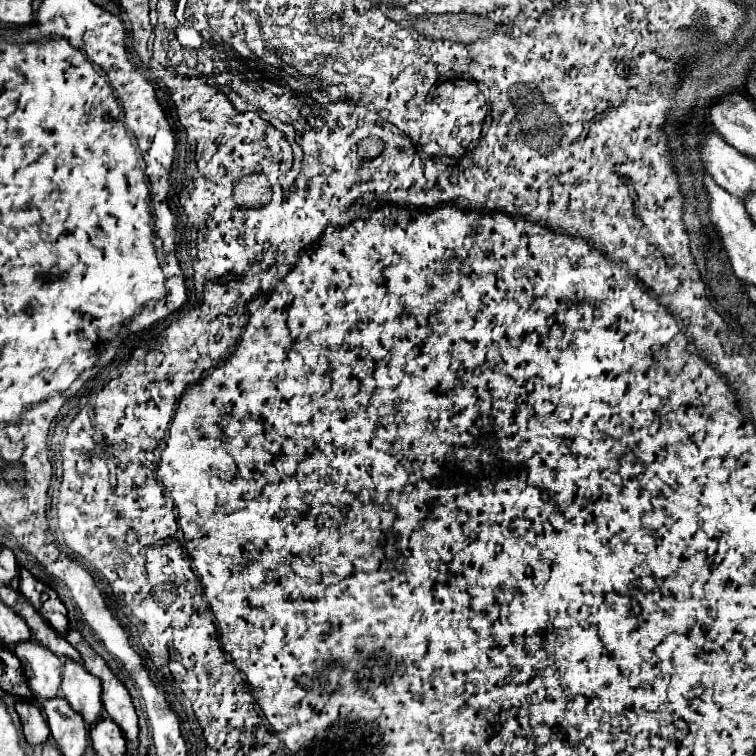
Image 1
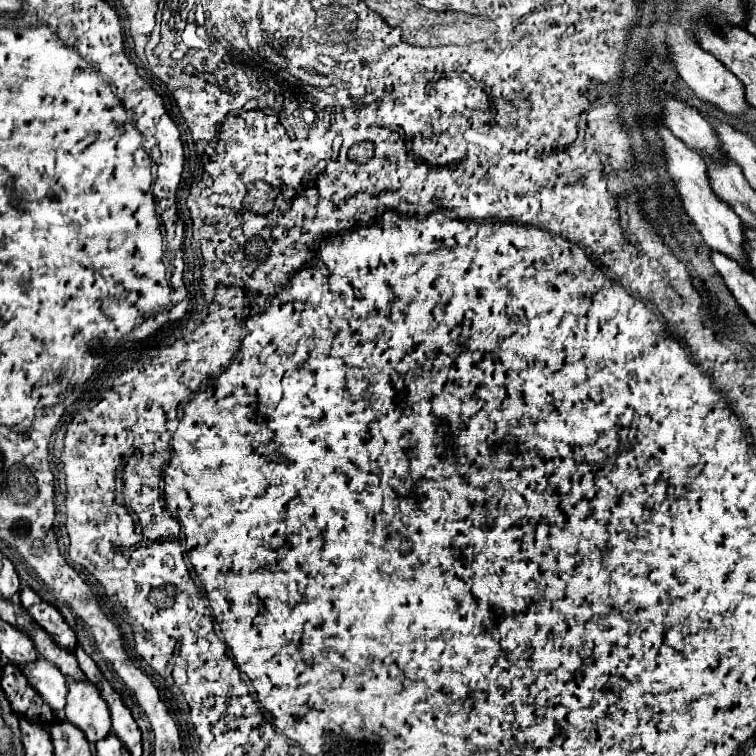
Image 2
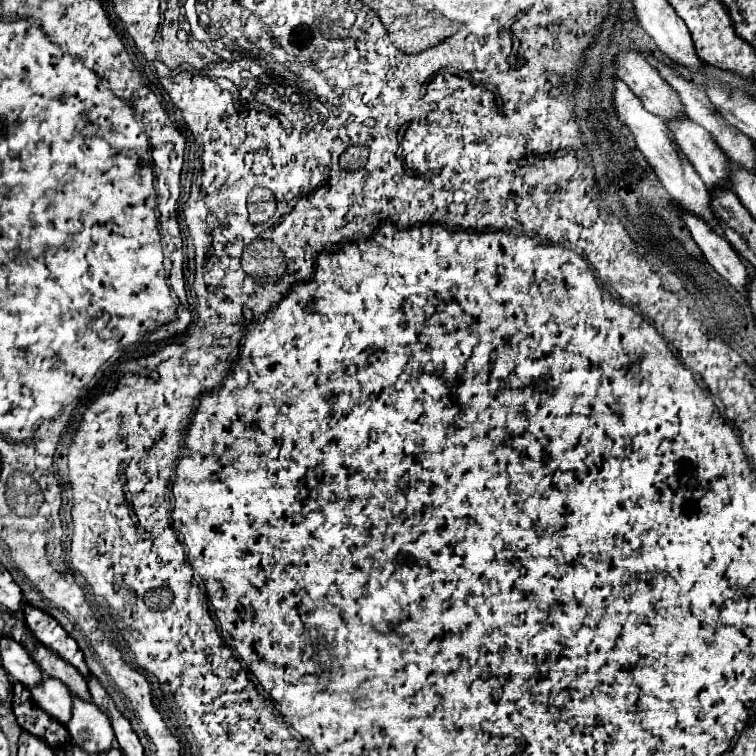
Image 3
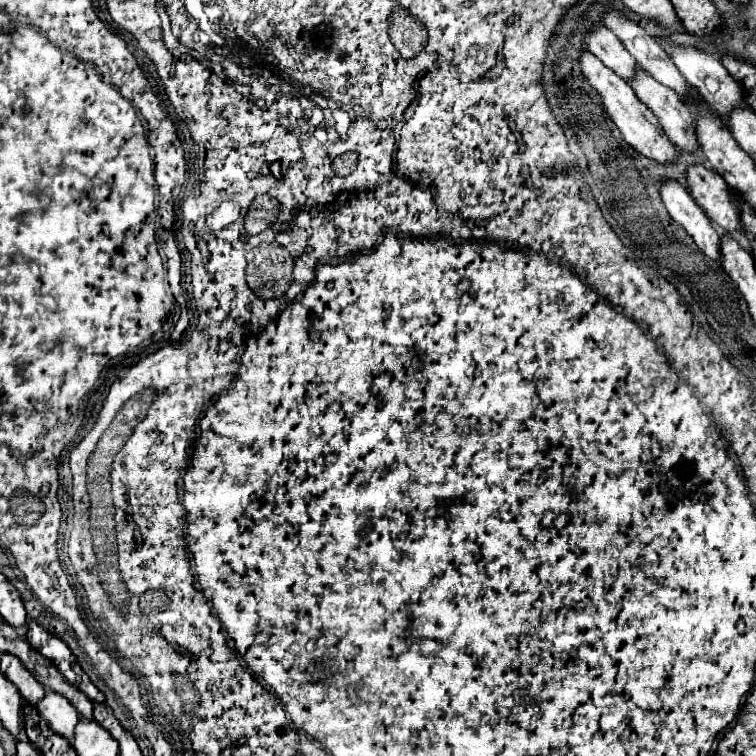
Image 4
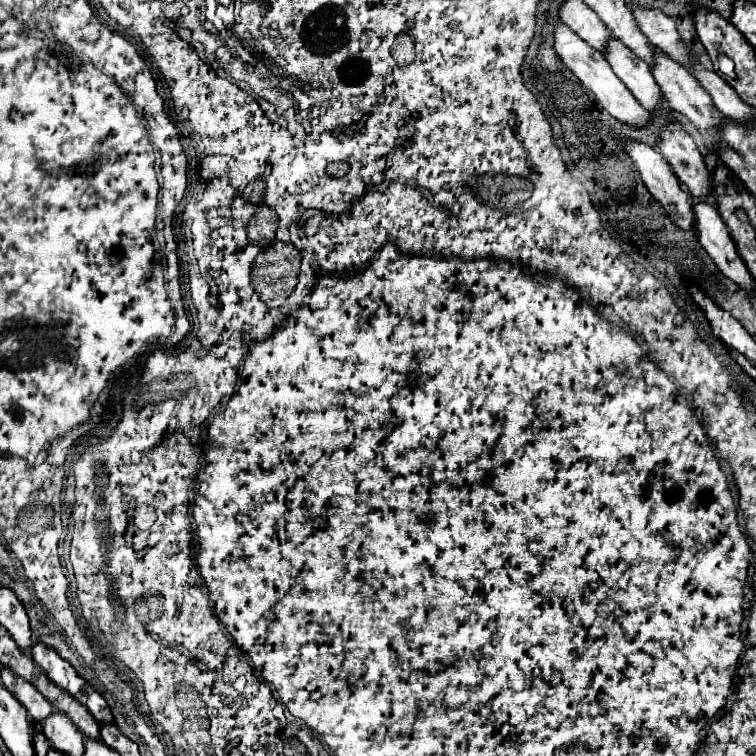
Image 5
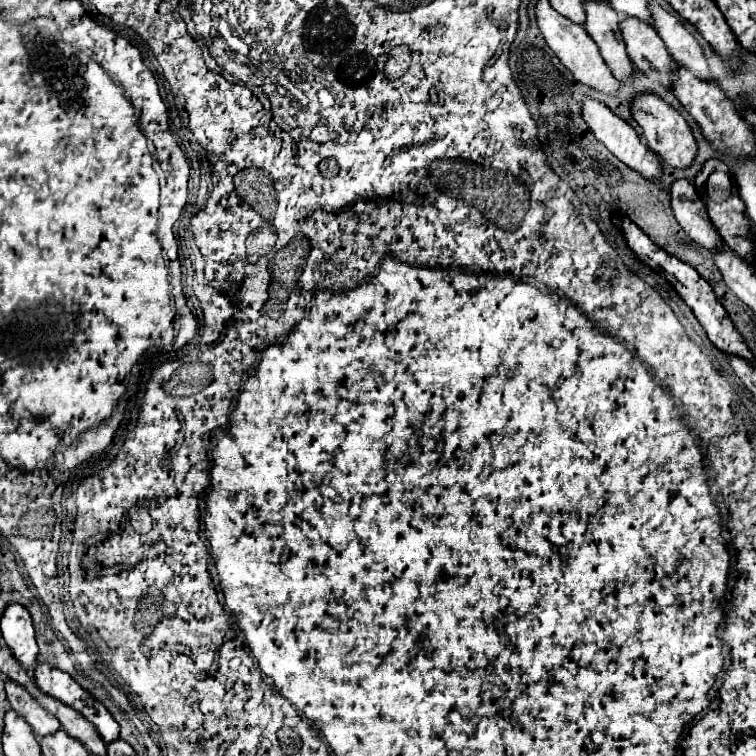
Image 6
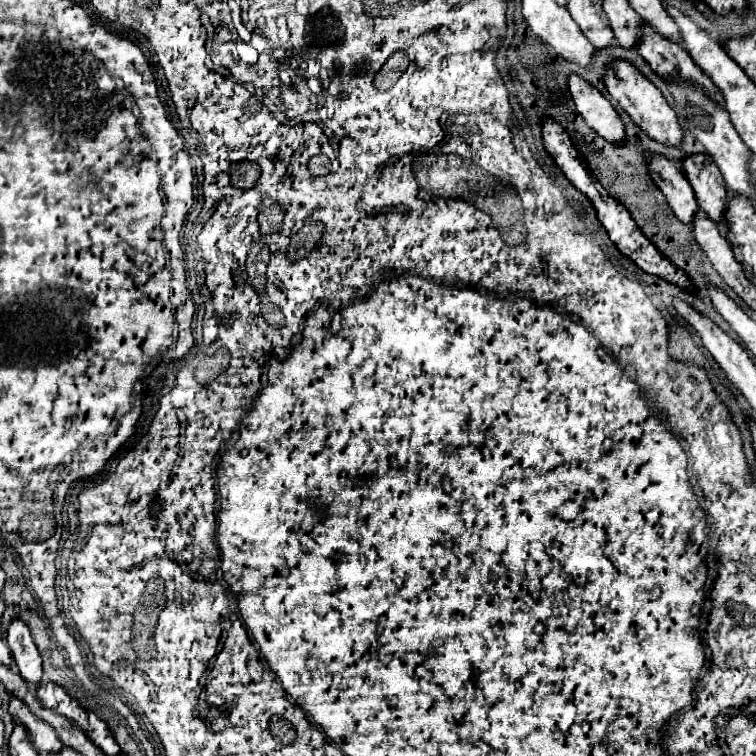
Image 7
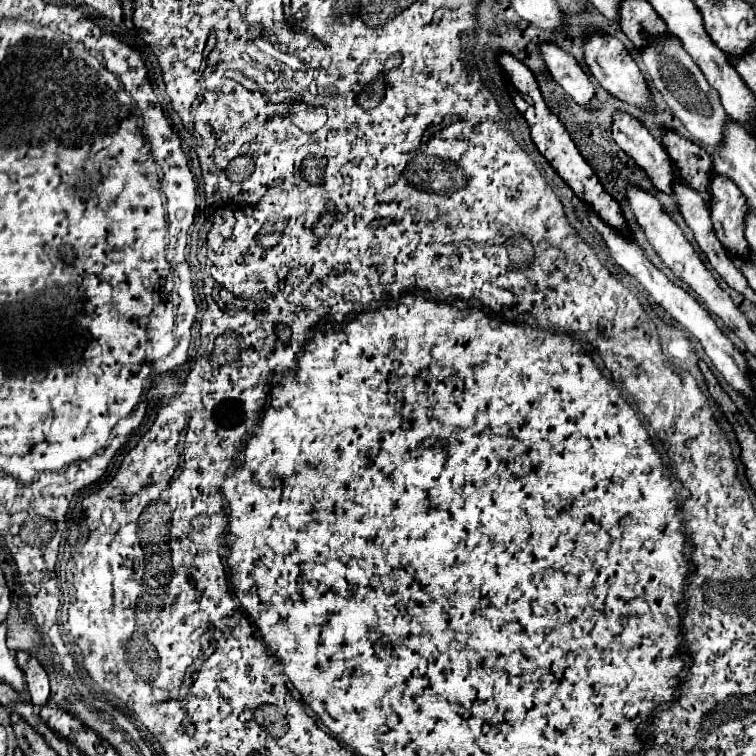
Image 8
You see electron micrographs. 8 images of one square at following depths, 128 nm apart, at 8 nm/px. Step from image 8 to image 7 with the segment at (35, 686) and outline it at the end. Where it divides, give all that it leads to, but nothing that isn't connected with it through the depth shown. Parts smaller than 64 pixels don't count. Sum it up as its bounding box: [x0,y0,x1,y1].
[8,620,42,686]

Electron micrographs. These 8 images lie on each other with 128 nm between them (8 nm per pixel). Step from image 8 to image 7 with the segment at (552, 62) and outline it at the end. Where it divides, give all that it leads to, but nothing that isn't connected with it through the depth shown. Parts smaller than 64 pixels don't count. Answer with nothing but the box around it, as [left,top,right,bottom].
[568,74,624,142]

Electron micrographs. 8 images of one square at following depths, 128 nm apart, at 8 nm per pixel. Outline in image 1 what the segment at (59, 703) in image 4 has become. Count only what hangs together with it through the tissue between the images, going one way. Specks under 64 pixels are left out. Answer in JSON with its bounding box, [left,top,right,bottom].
[14,640,62,700]

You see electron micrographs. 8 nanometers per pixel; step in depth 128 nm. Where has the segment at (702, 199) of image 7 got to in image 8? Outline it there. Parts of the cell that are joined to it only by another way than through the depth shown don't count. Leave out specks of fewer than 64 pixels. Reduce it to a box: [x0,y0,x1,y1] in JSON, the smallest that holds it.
[662,128,712,192]

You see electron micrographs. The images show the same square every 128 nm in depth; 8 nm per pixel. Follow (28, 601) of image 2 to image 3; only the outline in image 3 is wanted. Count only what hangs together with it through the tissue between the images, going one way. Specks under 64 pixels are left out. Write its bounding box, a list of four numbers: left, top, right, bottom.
[24,606,90,678]

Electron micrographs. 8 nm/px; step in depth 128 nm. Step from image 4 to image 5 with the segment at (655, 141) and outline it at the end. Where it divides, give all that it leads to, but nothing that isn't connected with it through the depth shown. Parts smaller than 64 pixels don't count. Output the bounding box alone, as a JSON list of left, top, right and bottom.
[554,22,650,126]

